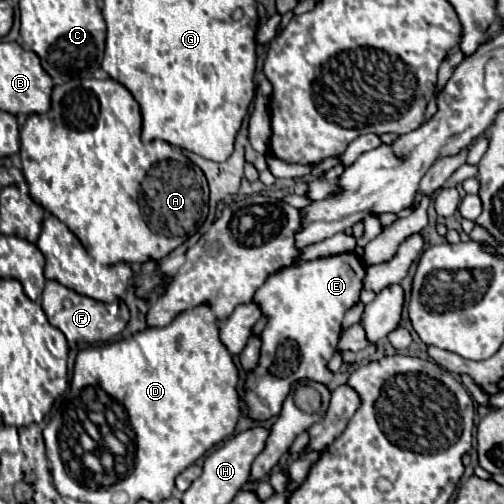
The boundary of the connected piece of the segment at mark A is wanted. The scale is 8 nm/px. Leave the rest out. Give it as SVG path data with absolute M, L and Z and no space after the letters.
M89 78L89 80L71 80L71 82L65 82L61 86L55 86L53 96L51 96L51 104L53 106L51 106L49 112L27 116L27 122L21 128L23 176L25 176L27 184L29 184L31 198L35 202L39 202L45 210L49 210L53 216L57 216L81 240L81 244L85 246L85 250L89 252L89 256L97 264L117 264L117 262L127 262L127 264L139 262L141 264L145 260L149 260L149 258L161 260L171 250L175 250L179 244L183 244L191 234L195 234L195 222L199 222L199 226L203 224L203 204L205 204L205 200L203 200L203 186L201 186L203 176L201 176L199 168L197 168L197 172L191 172L191 170L183 172L183 154L179 154L179 148L173 148L171 144L161 142L161 140L155 140L151 144L143 144L141 142L141 138L139 138L141 136L141 112L139 112L139 104L135 102L135 98L131 96L131 92L123 84L119 84L119 82L111 80L111 78L105 78L105 80L95 80L95 78Z

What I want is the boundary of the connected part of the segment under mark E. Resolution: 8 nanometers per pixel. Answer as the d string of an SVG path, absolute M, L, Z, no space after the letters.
M343 252L277 270L255 292L253 302L267 318L267 326L261 332L259 366L249 374L245 384L245 400L253 420L267 420L279 414L295 382L313 380L327 384L333 378L327 370L327 362L335 354L343 314L359 302L363 278L363 260L353 252Z

